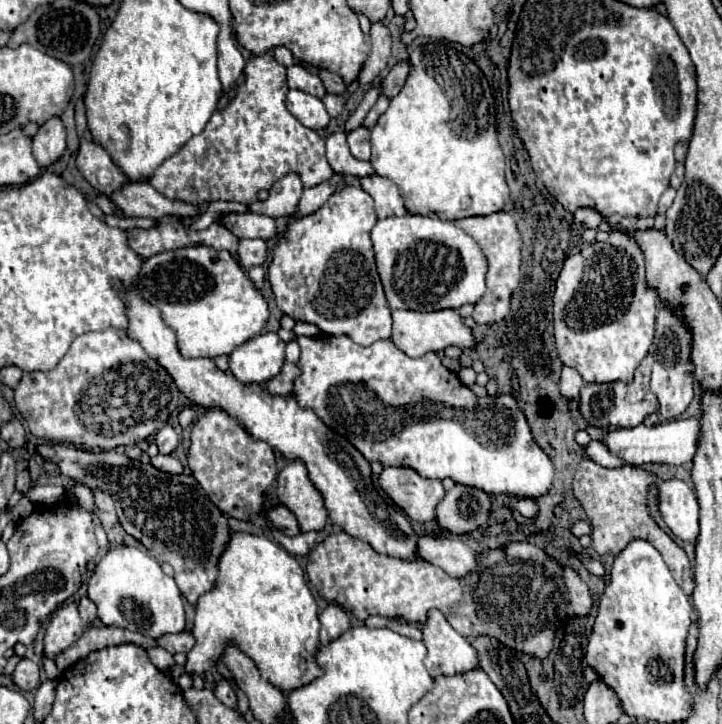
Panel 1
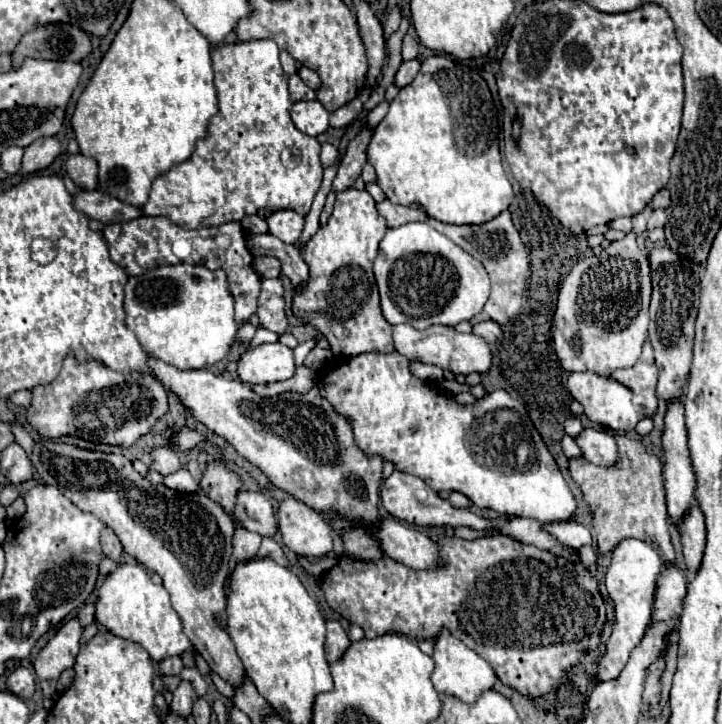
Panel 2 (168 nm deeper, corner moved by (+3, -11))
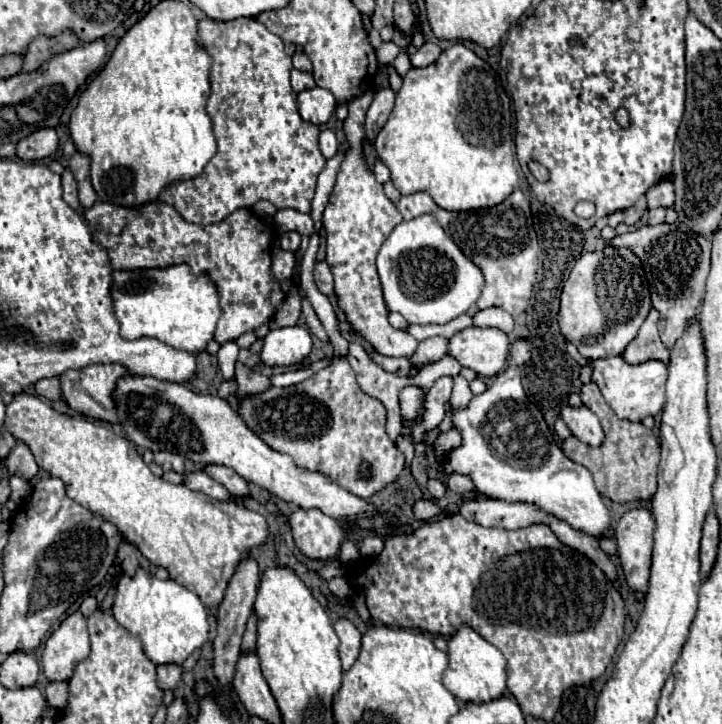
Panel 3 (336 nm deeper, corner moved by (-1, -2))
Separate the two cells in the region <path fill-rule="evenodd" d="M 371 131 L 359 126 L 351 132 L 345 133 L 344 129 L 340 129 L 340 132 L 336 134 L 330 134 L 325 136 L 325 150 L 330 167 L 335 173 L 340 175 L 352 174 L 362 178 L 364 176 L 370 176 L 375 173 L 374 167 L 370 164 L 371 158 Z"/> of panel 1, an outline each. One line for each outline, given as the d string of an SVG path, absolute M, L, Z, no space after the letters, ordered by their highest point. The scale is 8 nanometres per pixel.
M359 126L355 130L347 133L347 142L349 150L354 158L358 160L370 161L371 158L371 131Z
M340 129L340 132L336 132L336 134L325 136L325 150L330 167L335 173L352 174L359 178L375 173L370 161L358 160L352 156L344 129Z

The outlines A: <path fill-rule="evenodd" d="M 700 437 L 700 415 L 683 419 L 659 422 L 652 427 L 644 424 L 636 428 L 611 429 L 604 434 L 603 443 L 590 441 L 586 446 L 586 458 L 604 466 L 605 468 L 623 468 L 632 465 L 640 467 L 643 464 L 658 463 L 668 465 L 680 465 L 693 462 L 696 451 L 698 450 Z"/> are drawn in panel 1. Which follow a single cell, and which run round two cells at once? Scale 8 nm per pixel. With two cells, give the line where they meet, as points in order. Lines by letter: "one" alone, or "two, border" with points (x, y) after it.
A: two, border (602, 443), (612, 454), (621, 458), (627, 464)

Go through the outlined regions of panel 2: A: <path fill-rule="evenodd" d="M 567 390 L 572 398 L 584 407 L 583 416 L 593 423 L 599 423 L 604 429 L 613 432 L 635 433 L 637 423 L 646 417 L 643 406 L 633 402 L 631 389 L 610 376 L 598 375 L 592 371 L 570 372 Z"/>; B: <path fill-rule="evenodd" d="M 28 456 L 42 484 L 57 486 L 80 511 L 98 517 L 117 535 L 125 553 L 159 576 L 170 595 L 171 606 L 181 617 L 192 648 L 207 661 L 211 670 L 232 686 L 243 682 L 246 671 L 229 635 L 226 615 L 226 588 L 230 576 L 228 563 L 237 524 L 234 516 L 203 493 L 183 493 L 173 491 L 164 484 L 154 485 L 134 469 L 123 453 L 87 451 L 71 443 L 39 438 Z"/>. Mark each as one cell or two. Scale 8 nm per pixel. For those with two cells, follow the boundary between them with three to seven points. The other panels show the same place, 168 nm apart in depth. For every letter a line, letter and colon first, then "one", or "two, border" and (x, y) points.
A: one
B: one

